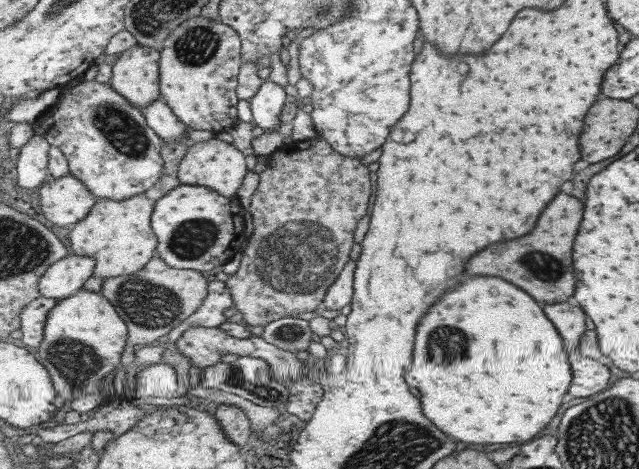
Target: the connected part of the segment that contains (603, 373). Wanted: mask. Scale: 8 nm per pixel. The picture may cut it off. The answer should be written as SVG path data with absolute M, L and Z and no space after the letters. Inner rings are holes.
M579 352L570 355L570 362L574 369L570 393L575 398L588 398L609 389L611 369L607 365Z

